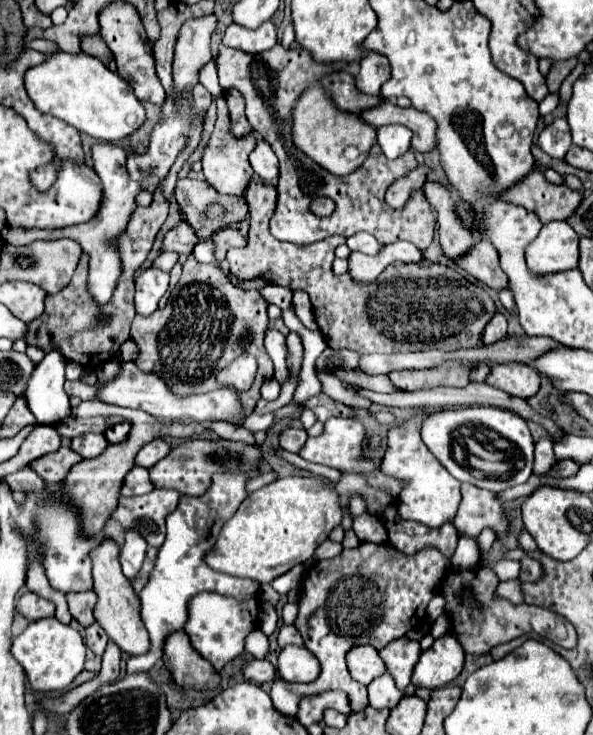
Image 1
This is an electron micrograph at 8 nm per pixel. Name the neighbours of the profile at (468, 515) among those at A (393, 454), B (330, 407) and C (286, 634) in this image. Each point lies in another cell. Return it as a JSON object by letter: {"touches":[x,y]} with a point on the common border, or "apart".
{"A":{"touches":[459,502]},"B":"apart","C":"apart"}

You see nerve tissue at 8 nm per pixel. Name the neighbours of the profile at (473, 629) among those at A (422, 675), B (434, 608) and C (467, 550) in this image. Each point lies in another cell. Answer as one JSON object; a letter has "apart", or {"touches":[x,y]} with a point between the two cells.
{"A":{"touches":[458,641]},"B":{"touches":[444,602]},"C":{"touches":[466,570]}}

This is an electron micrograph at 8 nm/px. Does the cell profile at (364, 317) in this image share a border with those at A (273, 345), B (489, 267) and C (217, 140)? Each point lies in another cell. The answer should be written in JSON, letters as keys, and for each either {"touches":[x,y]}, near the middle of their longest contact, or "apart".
{"A":"apart","B":{"touches":[471,279]},"C":{"touches":[247,187]}}

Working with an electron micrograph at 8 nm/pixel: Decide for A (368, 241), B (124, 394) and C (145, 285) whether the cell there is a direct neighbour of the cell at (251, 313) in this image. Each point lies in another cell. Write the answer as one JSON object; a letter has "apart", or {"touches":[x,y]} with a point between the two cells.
{"A":"apart","B":{"touches":[169,384]},"C":{"touches":[147,315]}}

